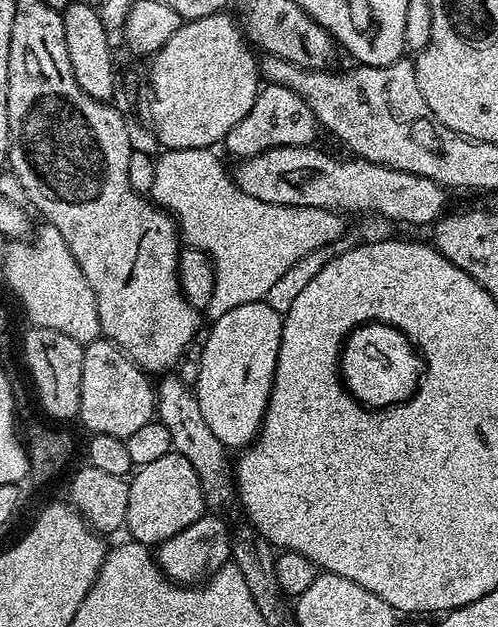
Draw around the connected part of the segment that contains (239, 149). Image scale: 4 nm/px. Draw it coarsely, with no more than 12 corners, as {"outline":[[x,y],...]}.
{"outline":[[266,84],[228,133],[234,158],[313,143],[318,123],[298,94]]}

